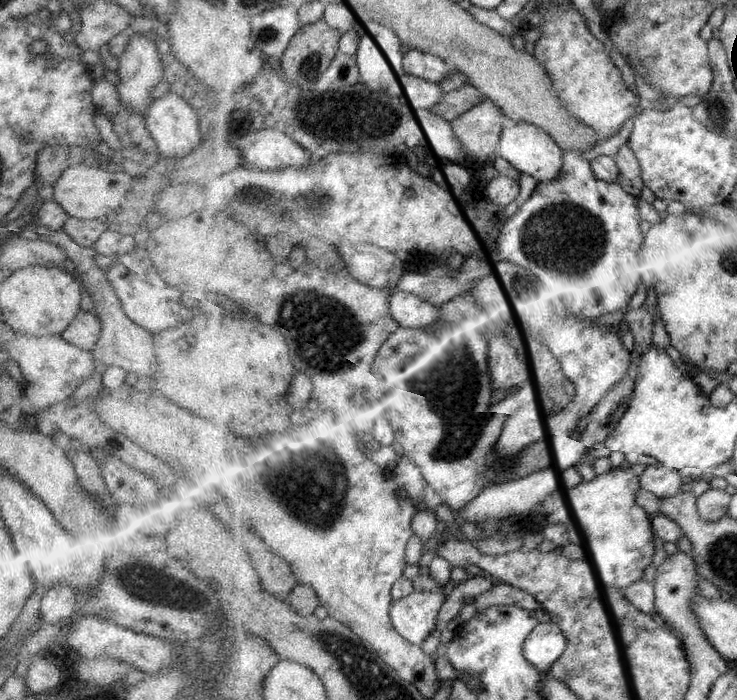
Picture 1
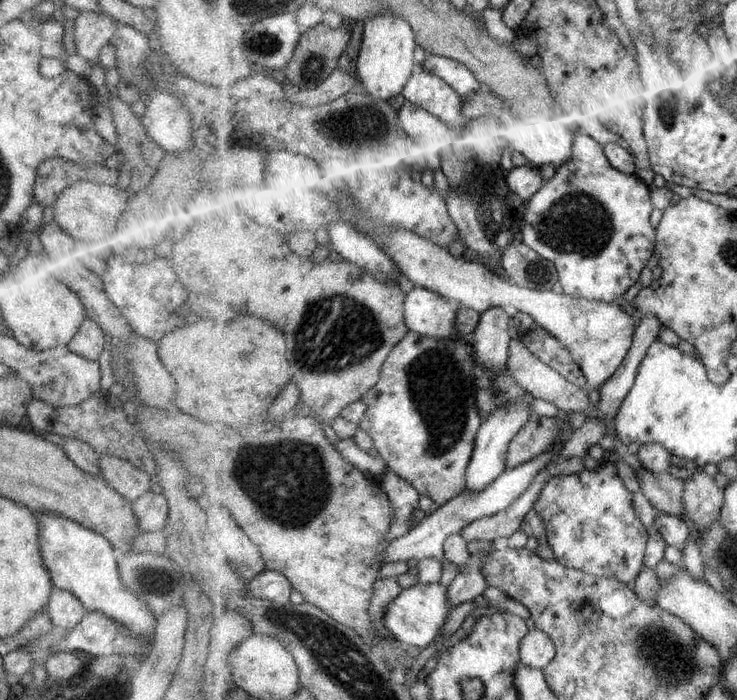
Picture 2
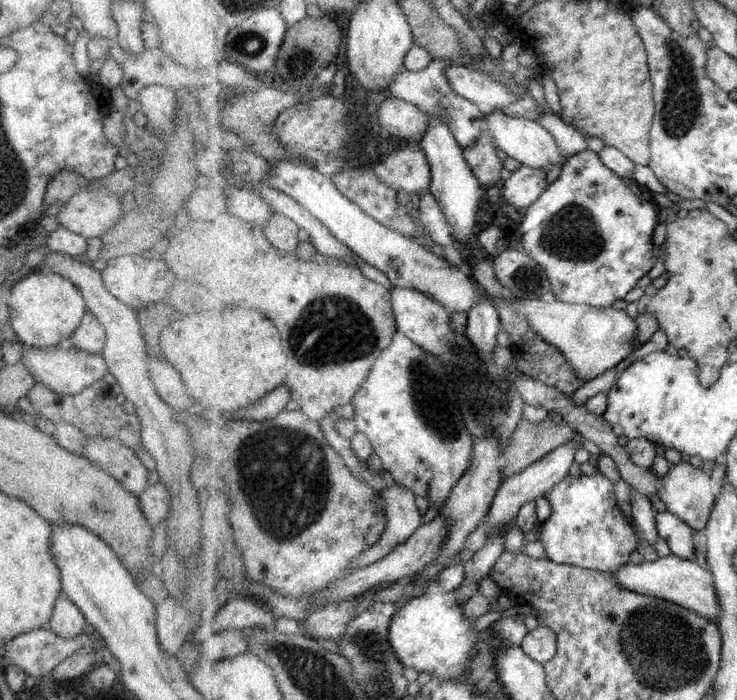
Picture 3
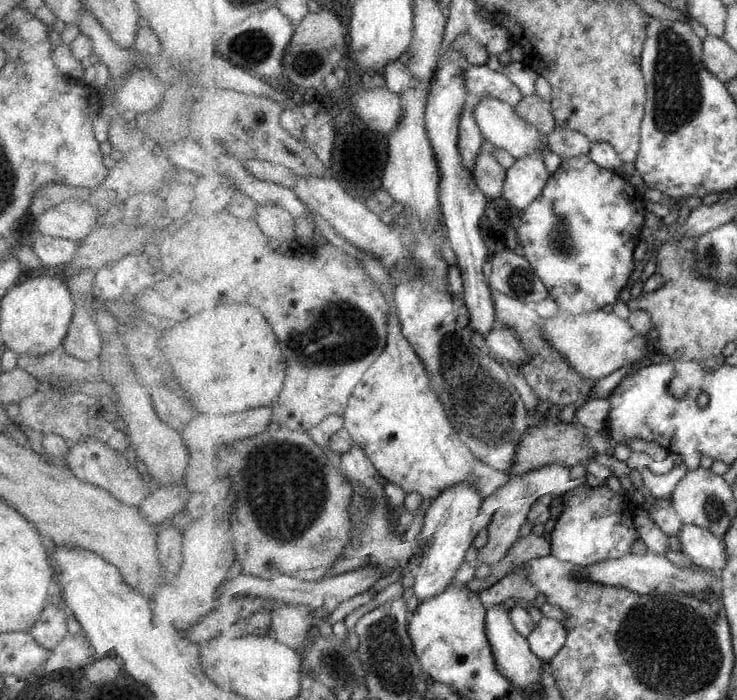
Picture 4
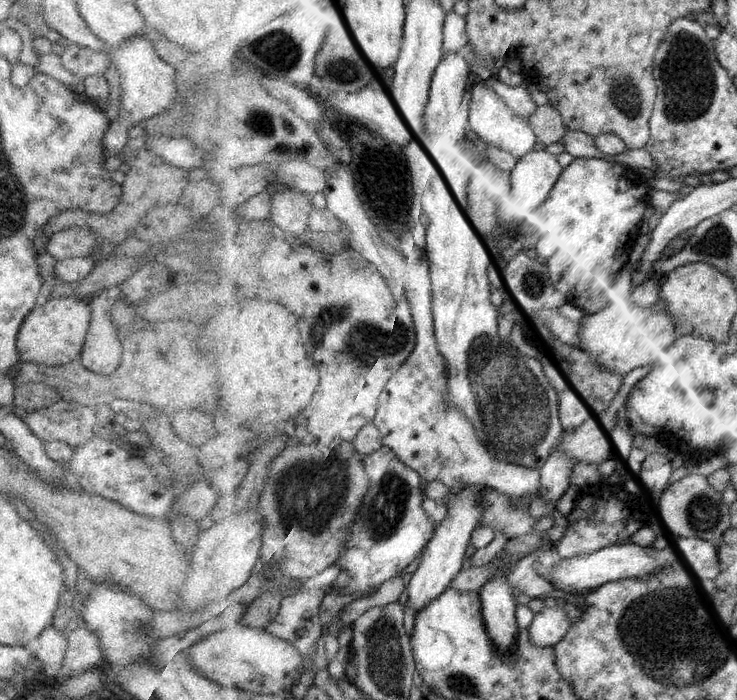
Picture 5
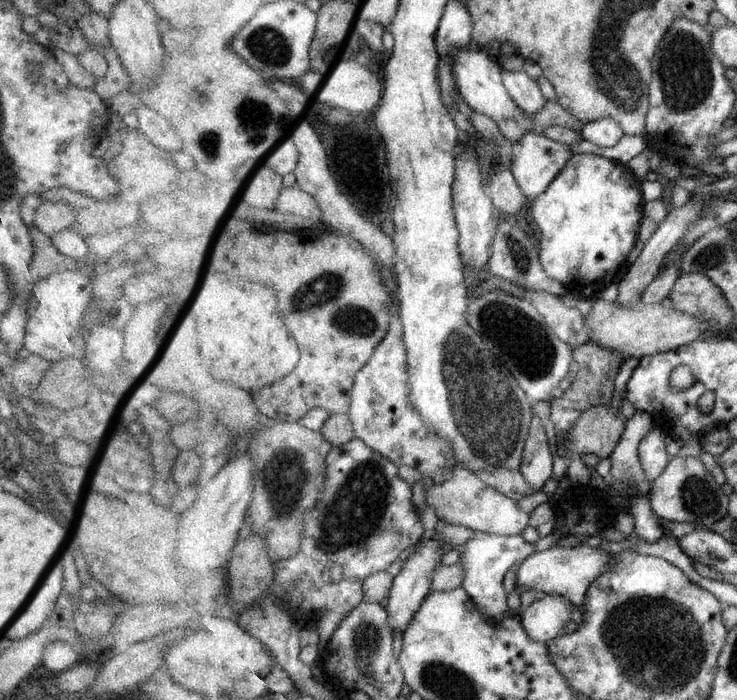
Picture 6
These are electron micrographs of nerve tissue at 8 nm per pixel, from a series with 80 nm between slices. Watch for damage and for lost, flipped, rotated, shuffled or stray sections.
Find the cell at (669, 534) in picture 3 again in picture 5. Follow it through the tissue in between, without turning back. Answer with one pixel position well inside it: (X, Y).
(699, 558)

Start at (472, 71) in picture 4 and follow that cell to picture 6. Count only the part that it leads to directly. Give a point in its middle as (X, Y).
(526, 92)

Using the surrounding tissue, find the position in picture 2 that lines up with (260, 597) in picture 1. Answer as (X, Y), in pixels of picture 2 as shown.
(236, 582)

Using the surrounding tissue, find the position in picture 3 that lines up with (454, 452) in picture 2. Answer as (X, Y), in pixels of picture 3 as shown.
(447, 459)

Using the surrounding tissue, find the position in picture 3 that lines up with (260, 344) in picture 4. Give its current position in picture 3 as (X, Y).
(265, 339)

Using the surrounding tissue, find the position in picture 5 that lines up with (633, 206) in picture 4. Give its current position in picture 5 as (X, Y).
(637, 192)

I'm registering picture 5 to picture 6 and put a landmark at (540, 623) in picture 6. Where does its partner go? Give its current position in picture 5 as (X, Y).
(553, 622)

